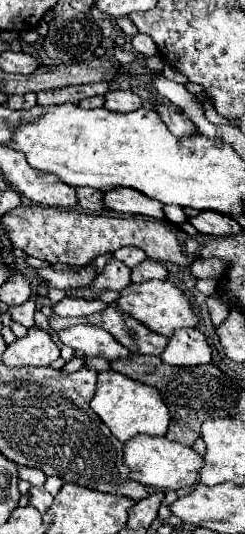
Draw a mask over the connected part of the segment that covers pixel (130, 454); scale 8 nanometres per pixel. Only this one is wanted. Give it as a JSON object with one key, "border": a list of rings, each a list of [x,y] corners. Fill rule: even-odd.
{"border":[[[145,434],[141,438],[131,438],[129,442],[125,442],[123,462],[131,468],[133,480],[145,486],[157,486],[165,490],[179,490],[185,486],[199,484],[201,468],[205,466],[203,456],[195,452],[191,446],[171,442],[163,436],[145,436]]]}

